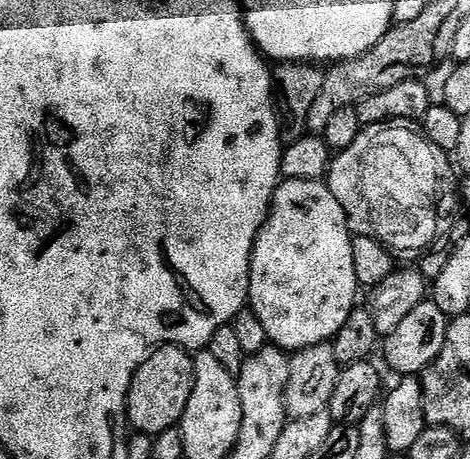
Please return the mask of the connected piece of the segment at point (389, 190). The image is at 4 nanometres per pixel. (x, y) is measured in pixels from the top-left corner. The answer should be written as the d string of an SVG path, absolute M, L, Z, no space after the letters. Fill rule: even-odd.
M411 125L366 126L349 147L333 157L326 181L330 192L334 192L334 200L342 204L348 228L353 235L370 236L393 252L424 252L432 246L430 244L440 230L440 185L448 174L448 158L446 151L438 148L419 129Z

